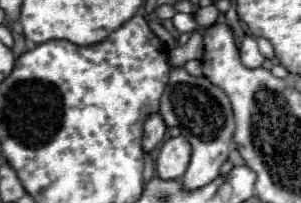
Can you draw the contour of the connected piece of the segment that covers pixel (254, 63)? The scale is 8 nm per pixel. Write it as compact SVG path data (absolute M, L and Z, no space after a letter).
M246 36L246 38L242 40L242 44L240 44L240 58L242 58L242 64L244 64L246 68L258 68L258 66L262 66L262 62L266 60L266 58L260 54L254 36Z

